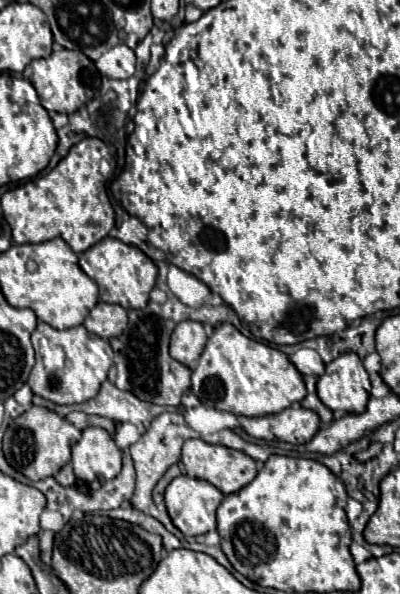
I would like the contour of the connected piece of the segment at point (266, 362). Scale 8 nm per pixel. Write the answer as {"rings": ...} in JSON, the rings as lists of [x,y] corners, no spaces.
{"rings":[[[224,322],[208,338],[204,352],[198,360],[198,366],[192,372],[192,394],[200,398],[202,404],[212,406],[216,410],[234,412],[238,416],[266,416],[266,414],[278,414],[280,410],[292,406],[294,402],[300,402],[306,396],[306,386],[302,374],[294,368],[294,364],[288,360],[284,352],[266,346],[262,342],[256,342],[252,338],[246,338],[232,324]]]}

